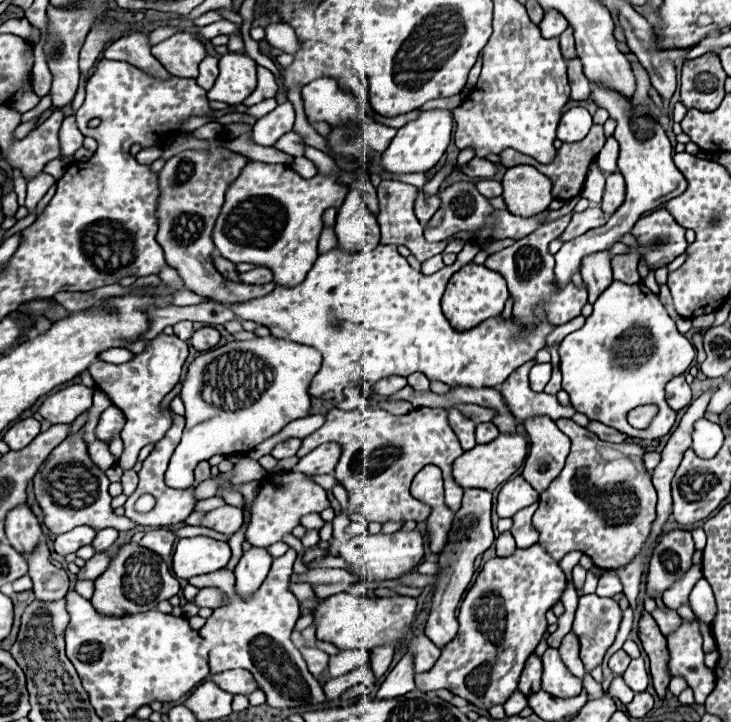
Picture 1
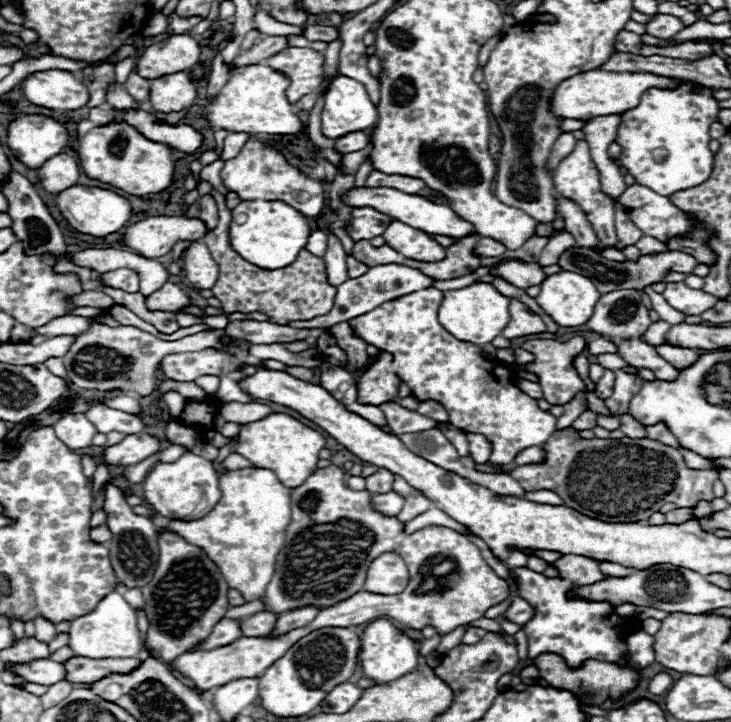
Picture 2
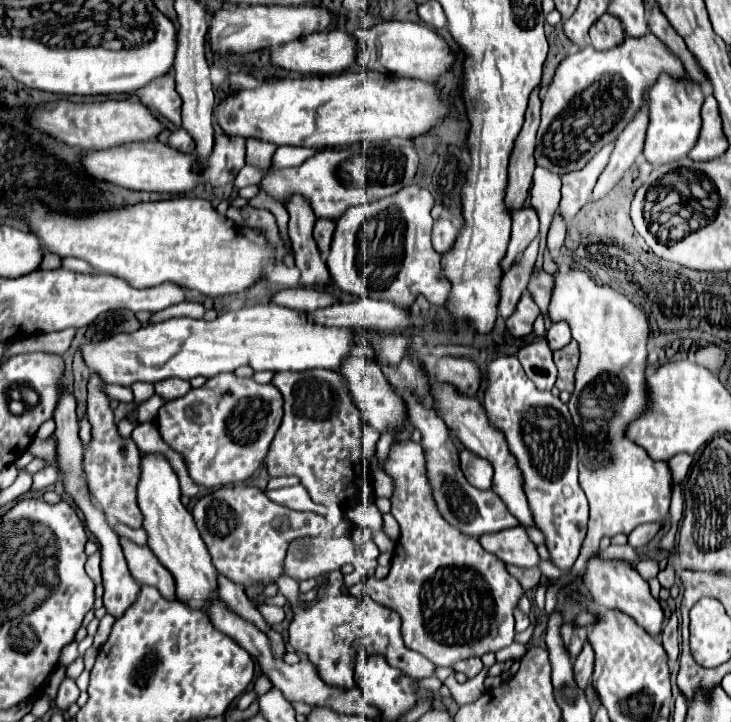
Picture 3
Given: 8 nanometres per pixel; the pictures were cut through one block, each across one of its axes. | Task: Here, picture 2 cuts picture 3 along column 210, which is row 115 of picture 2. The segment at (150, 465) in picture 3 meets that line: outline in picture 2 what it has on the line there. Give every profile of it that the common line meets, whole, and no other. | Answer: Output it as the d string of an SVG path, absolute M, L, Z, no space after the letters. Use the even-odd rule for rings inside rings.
M590 70L576 74L568 80L564 80L552 100L552 112L562 118L578 118L578 120L590 120L596 116L606 114L622 114L630 108L636 108L640 102L640 96L648 88L676 88L682 80L670 78L670 76L658 76L652 72L606 72L606 70Z

